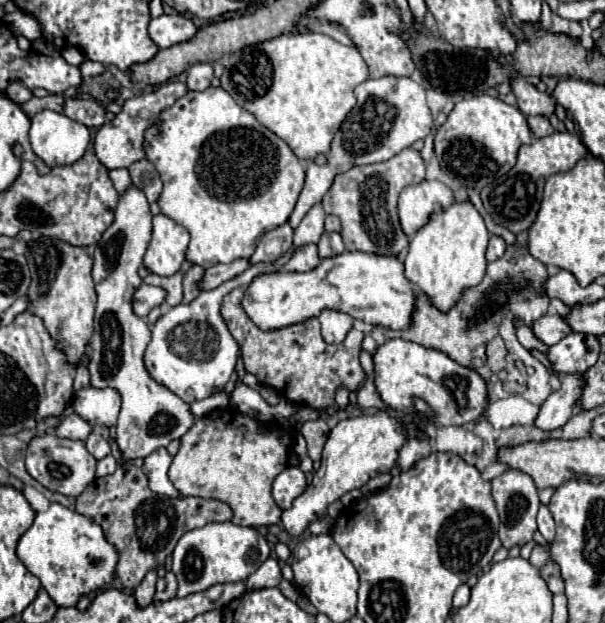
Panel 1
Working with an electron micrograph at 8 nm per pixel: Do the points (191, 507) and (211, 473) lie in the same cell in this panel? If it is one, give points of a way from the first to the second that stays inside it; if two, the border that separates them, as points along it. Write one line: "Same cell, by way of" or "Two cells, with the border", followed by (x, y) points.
Two cells, with the border (182, 497), (199, 497), (220, 500), (221, 502), (225, 502), (225, 504), (228, 504), (233, 511), (233, 517), (231, 521)

